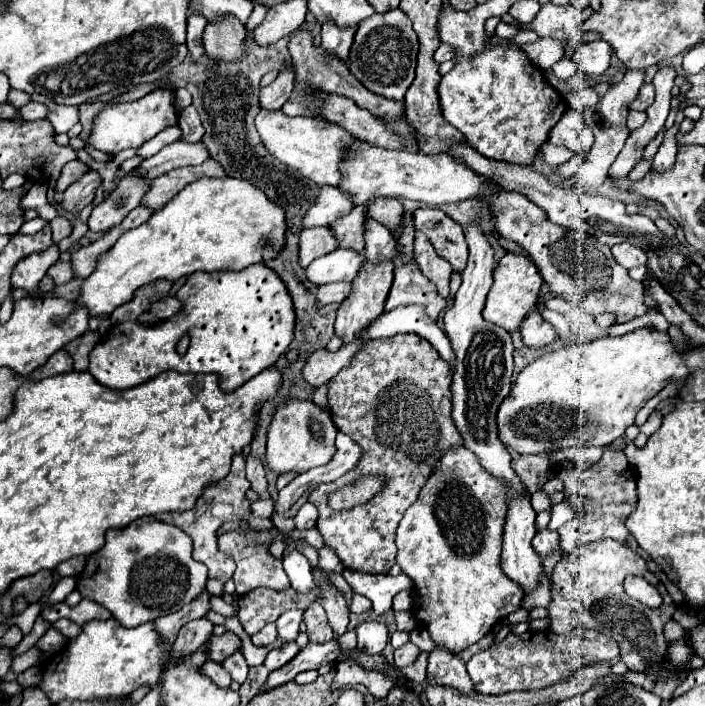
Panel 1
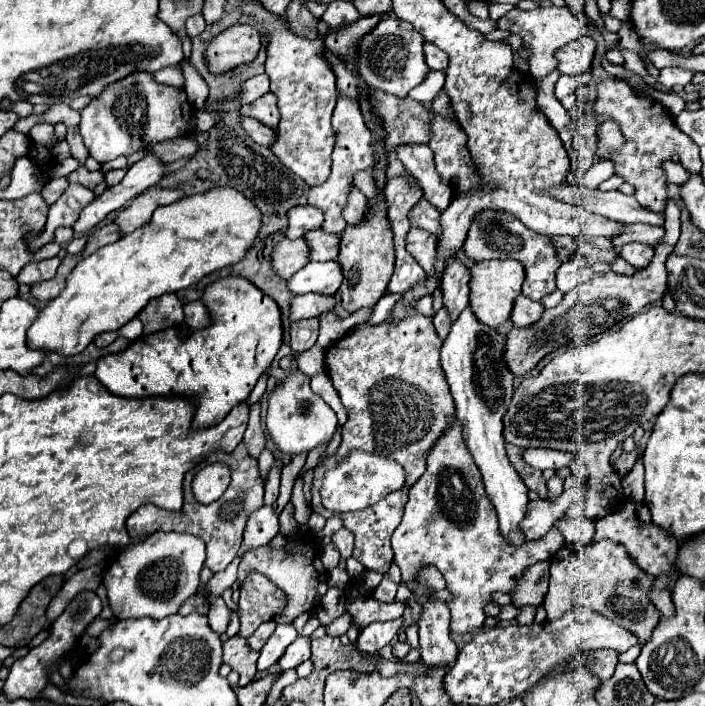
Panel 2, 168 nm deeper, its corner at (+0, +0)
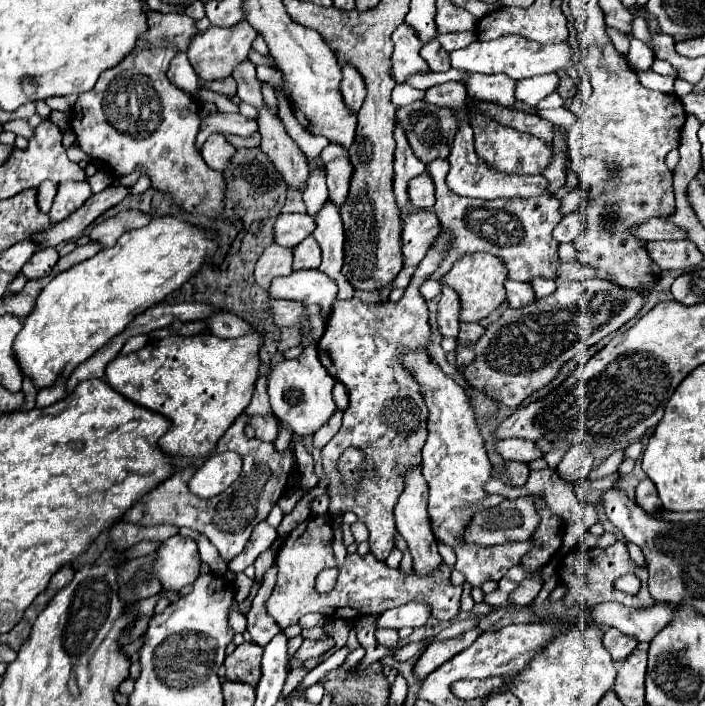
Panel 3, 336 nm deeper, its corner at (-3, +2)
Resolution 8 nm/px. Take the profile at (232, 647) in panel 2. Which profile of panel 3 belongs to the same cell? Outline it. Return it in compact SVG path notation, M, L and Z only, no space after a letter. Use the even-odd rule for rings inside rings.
M242 643L236 647L232 655L226 657L226 679L228 681L238 681L238 683L250 683L258 685L260 681L260 661L262 661L262 647L256 643Z

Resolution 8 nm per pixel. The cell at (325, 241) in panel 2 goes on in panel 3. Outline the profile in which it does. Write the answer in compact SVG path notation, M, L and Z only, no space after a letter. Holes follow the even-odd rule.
M310 235L298 247L294 247L294 271L300 269L316 269L320 265L320 247L316 239Z

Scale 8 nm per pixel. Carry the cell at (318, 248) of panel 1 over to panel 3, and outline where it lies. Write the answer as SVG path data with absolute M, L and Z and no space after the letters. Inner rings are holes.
M278 245L266 247L254 269L256 283L262 289L268 289L274 277L290 273L292 273L292 249L284 249Z

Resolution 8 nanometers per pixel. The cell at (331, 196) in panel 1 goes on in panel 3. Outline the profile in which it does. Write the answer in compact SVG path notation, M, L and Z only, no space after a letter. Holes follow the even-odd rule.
M282 213L274 225L274 243L294 249L308 235L312 235L316 221L308 213Z

